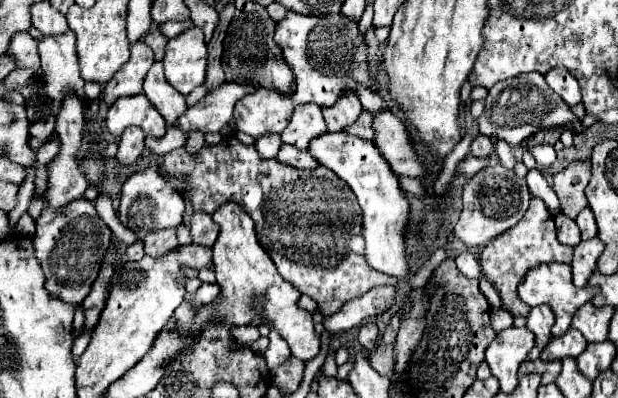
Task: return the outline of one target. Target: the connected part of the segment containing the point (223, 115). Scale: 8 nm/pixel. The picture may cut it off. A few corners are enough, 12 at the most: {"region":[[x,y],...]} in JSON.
{"region":[[225,82],[177,120],[187,136],[219,132],[237,98],[255,88]]}

